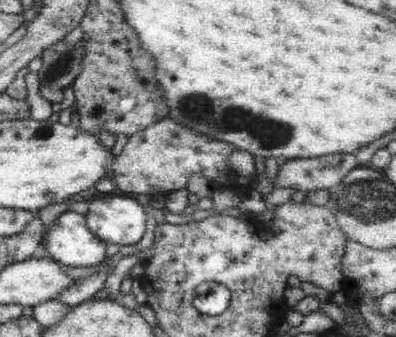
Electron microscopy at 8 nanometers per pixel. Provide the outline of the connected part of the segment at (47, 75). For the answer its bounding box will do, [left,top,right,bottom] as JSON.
[37,38,85,104]

